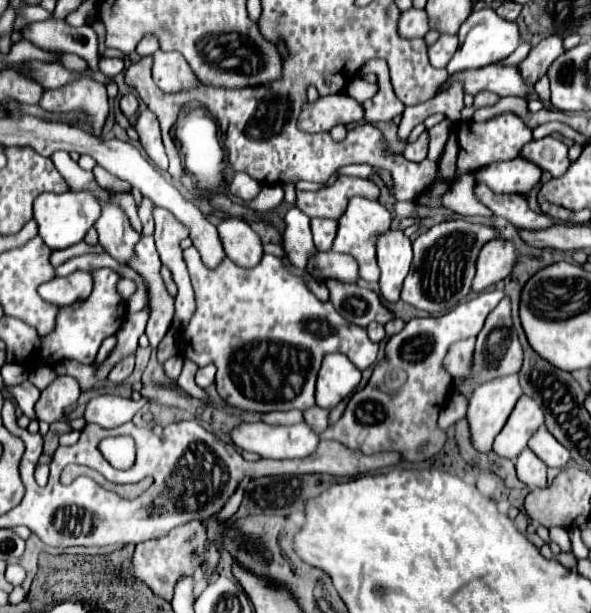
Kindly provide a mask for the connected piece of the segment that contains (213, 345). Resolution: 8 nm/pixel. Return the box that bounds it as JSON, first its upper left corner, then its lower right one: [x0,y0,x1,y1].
[179,247,379,413]

